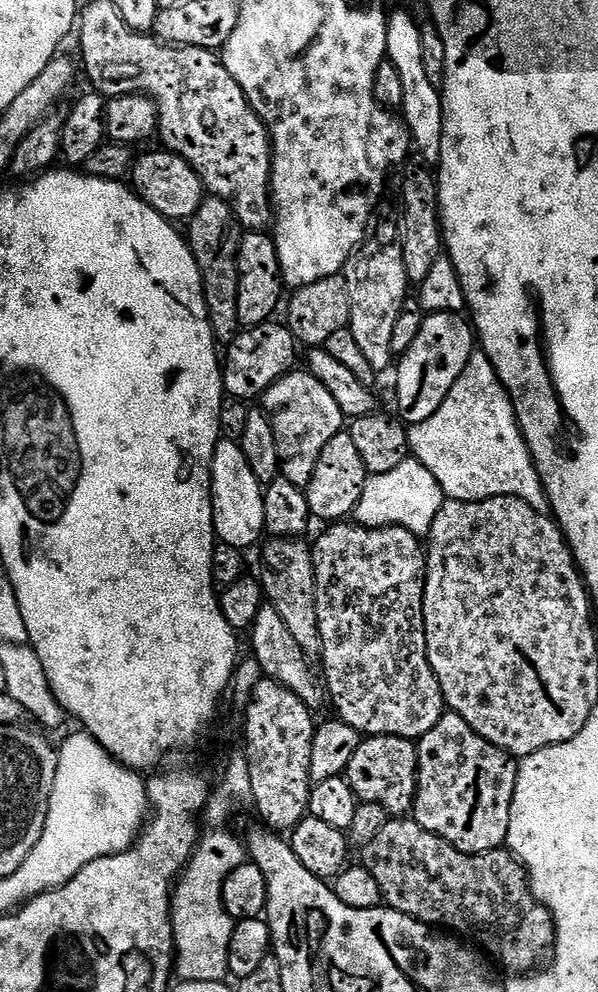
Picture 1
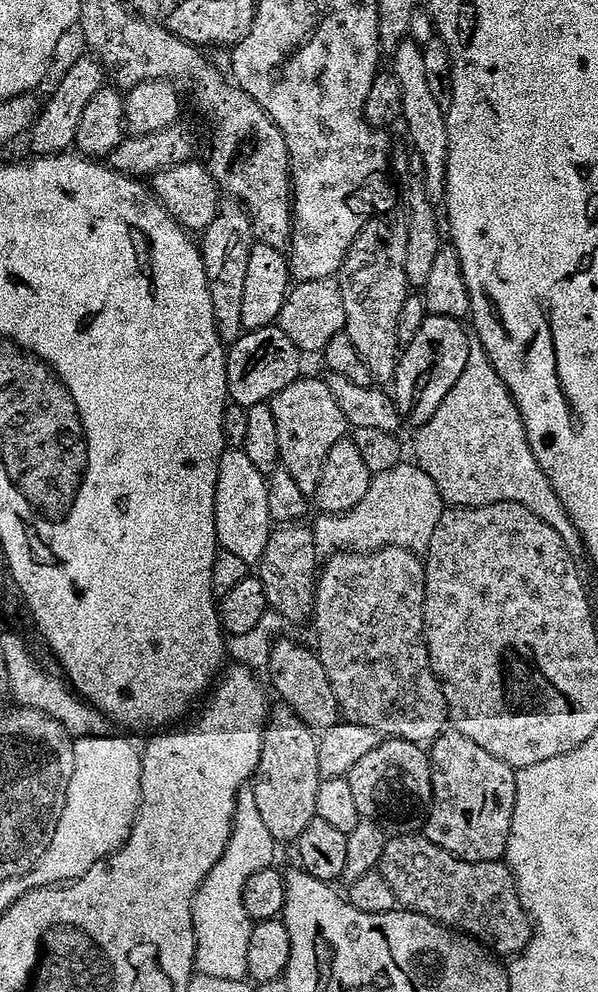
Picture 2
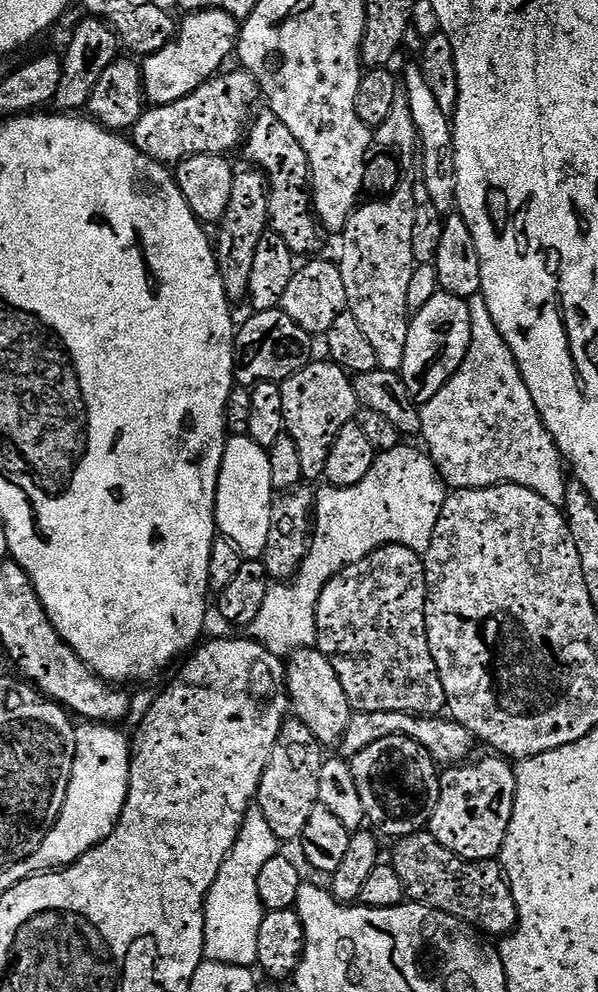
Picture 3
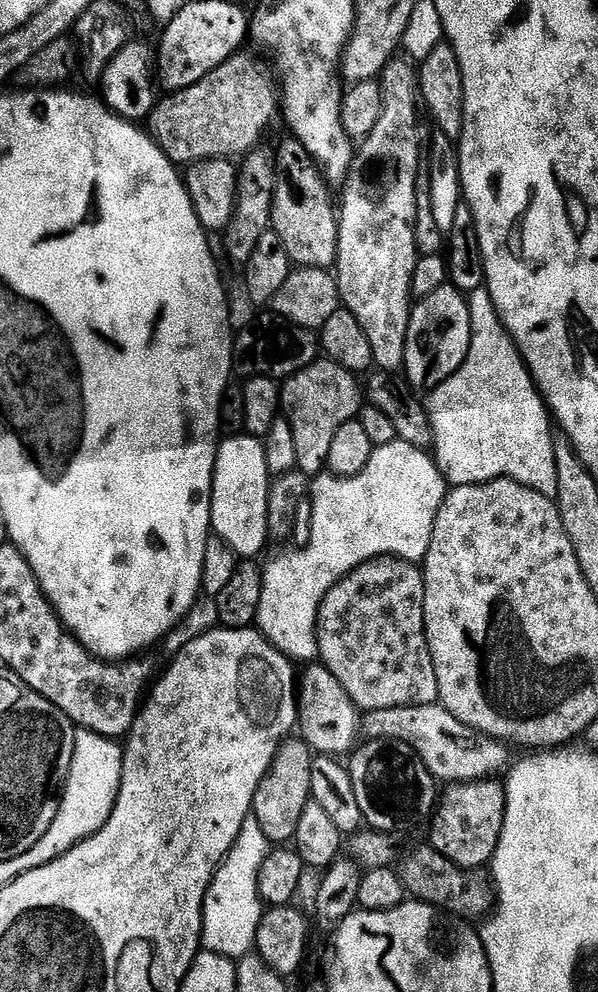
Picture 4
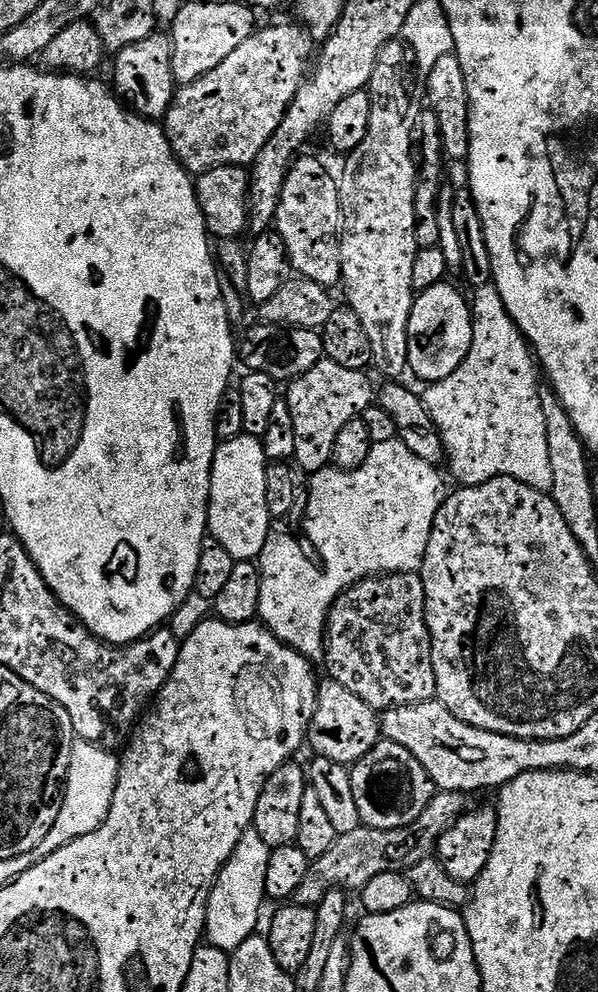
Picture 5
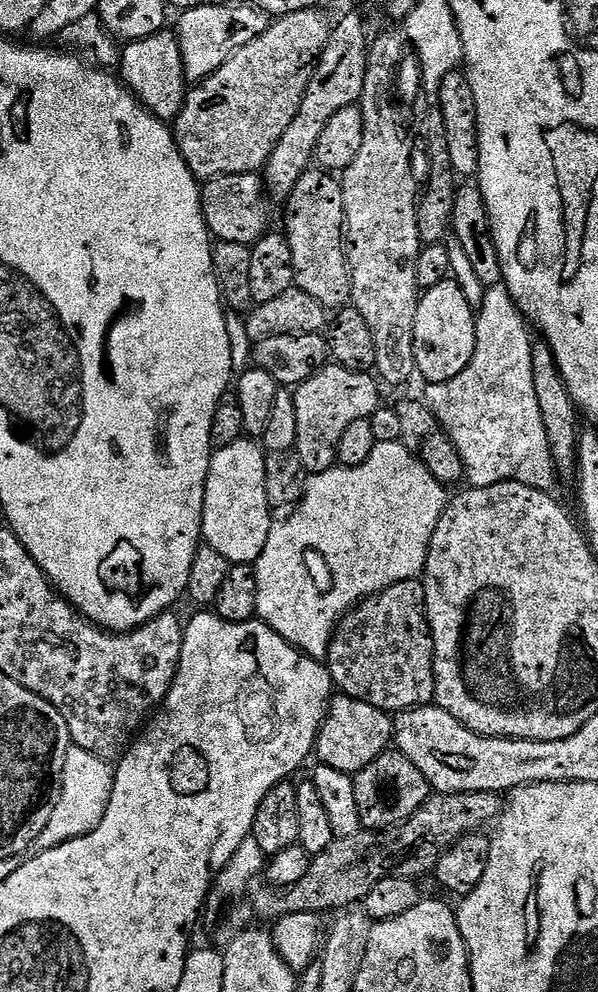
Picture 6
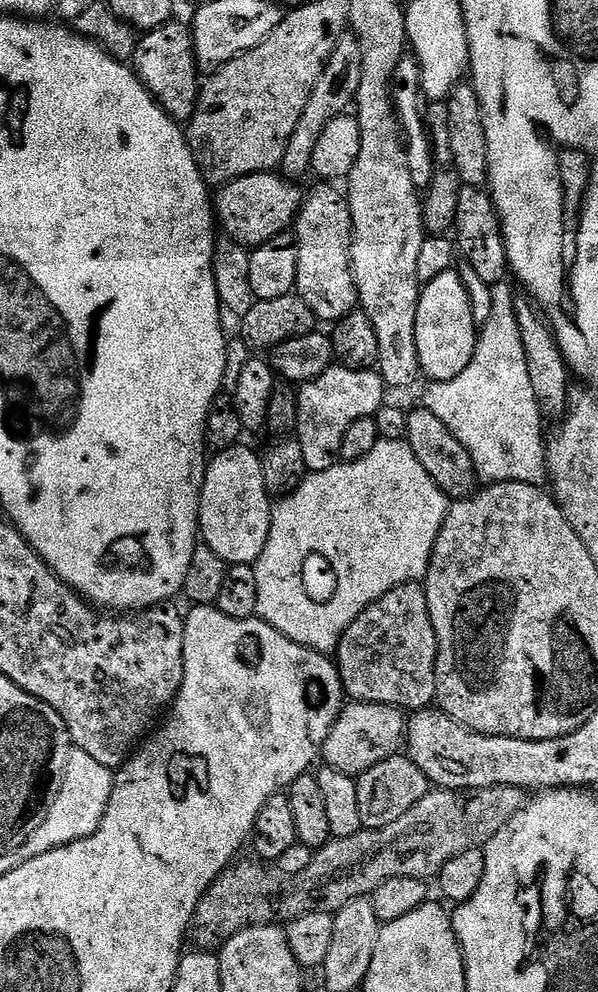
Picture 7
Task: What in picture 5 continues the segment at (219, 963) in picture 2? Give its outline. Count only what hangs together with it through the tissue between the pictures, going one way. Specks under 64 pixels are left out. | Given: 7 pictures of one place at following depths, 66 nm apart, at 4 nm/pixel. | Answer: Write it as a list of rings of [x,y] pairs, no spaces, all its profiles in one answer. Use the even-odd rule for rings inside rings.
[[[250,830],[242,834],[242,842],[234,850],[234,854],[226,862],[226,866],[218,874],[214,890],[208,899],[204,931],[209,945],[223,952],[231,953],[234,939],[228,932],[240,932],[244,936],[257,935],[260,924],[260,907],[266,904],[266,866],[270,866],[272,849],[262,842],[256,831]]]

